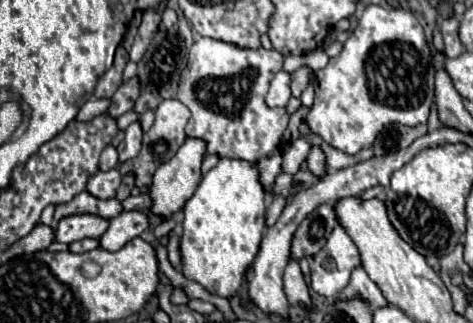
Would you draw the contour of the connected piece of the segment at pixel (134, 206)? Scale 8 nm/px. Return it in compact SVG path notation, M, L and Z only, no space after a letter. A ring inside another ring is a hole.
M139 194L139 196L129 196L123 202L123 210L139 210L139 212L149 212L151 206L151 198L147 194Z

